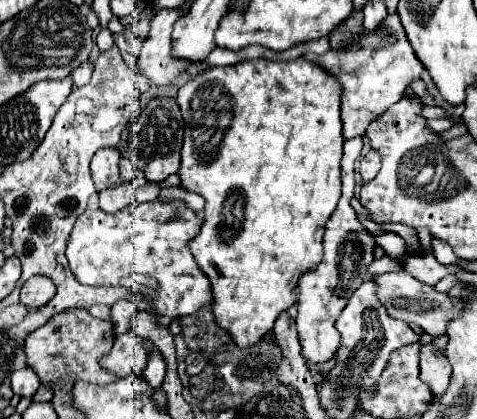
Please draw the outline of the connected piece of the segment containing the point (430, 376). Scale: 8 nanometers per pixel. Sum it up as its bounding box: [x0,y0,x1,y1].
[420,343,450,397]

